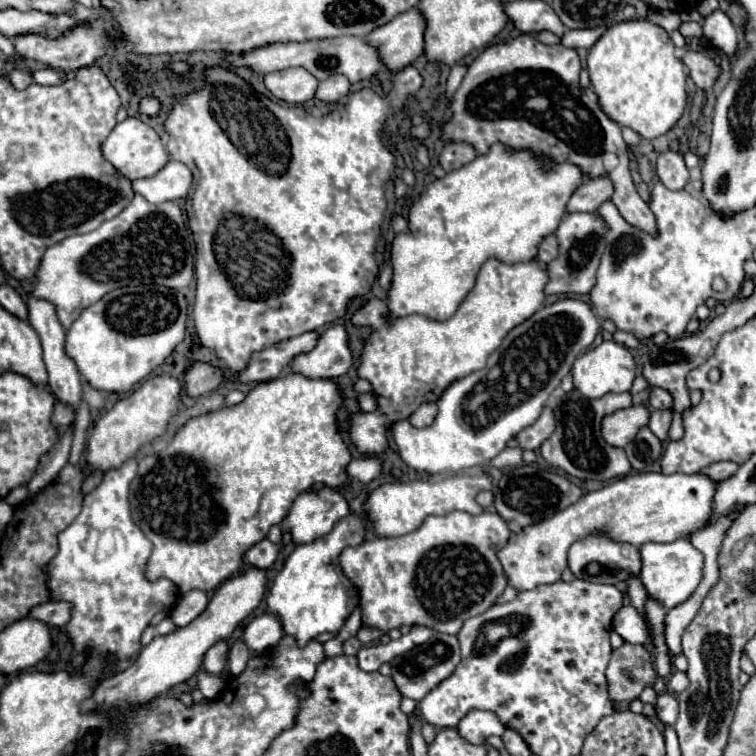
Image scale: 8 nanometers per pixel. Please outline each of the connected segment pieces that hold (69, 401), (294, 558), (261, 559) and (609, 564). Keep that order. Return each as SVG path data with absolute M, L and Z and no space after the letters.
M29 294L27 298L27 308L29 308L29 324L35 328L35 332L41 338L43 344L43 360L47 364L47 372L49 372L49 390L55 394L55 398L67 406L71 406L73 410L79 408L81 402L81 378L77 372L75 362L65 354L65 330L59 324L57 316L55 316L55 308L51 304L47 304L45 300L37 300Z
M349 514L339 520L333 530L313 542L301 544L293 550L293 554L285 560L283 570L275 576L269 592L267 592L267 608L281 622L283 634L293 636L297 646L305 646L309 640L317 638L325 632L337 632L349 614L359 604L359 594L355 586L341 572L337 558L343 548L359 546L365 540L365 518Z
M284 531L281 544L279 545L269 542L269 540L265 538L265 540L257 542L255 546L251 546L251 548L243 554L243 564L245 564L245 566L251 564L251 566L257 566L257 568L269 568L269 566L275 562L277 552L290 542L291 534L287 531Z
M587 536L583 540L577 540L569 548L569 568L571 572L587 582L597 582L597 584L621 584L629 576L639 576L641 560L639 560L639 550L631 544L619 544L607 538L599 536Z

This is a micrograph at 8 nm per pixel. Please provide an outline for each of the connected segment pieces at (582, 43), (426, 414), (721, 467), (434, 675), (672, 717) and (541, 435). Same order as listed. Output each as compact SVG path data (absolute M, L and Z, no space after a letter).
M581 28L581 30L567 30L561 36L561 44L567 48L591 48L601 36L605 28Z
M425 402L421 404L411 416L409 416L409 422L415 426L415 428L425 428L425 426L431 426L433 420L437 416L437 404L435 402Z
M715 462L715 464L711 464L711 466L705 466L699 474L705 474L707 478L719 482L719 480L725 480L725 478L729 478L731 474L735 474L737 468L739 468L739 466L737 466L735 462Z
M435 632L425 644L391 660L391 678L393 678L395 686L399 688L401 696L407 696L407 698L413 698L415 702L419 702L431 688L435 688L441 680L445 680L455 670L457 664L459 664L457 638Z
M673 692L661 694L655 708L657 708L657 716L663 724L669 724L669 726L675 724L675 720L677 720L677 698Z
M545 408L541 412L541 416L527 428L523 428L515 440L519 444L521 450L535 450L539 448L539 444L543 440L547 440L547 436L551 436L551 432L555 430L555 418L553 418L553 412L551 408Z

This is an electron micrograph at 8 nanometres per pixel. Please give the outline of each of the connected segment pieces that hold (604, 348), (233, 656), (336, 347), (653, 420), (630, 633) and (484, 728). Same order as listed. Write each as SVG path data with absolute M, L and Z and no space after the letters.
M603 340L599 346L577 356L575 364L573 364L575 388L587 398L601 398L609 392L617 392L617 394L629 392L633 378L635 378L635 360L631 356L631 352L613 340Z
M237 640L237 642L231 646L231 650L229 650L229 672L231 672L233 676L237 676L239 672L243 672L249 656L251 656L251 654L247 652L245 644L243 644L241 640Z
M343 326L327 328L311 352L299 354L291 360L289 370L307 378L337 378L343 376L353 364Z
M653 410L647 426L661 442L667 440L667 430L671 426L671 412L669 410Z
M623 606L613 616L613 630L629 644L645 644L647 642L645 622L633 606Z
M469 712L457 724L457 732L469 744L483 744L489 736L501 736L505 728L495 716L491 716L491 712Z

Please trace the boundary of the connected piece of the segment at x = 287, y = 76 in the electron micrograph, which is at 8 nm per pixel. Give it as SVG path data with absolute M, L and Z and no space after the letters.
M287 68L265 76L267 90L289 104L299 104L315 96L317 80L305 68Z

